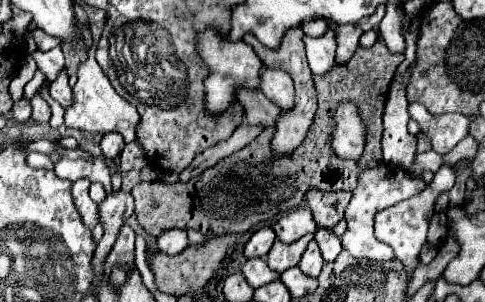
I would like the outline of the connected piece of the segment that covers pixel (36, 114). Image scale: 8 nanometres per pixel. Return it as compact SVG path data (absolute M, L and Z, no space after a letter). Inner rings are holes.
M39 94L33 96L31 106L33 106L33 120L37 120L37 122L49 122L51 108L49 108L49 104Z

